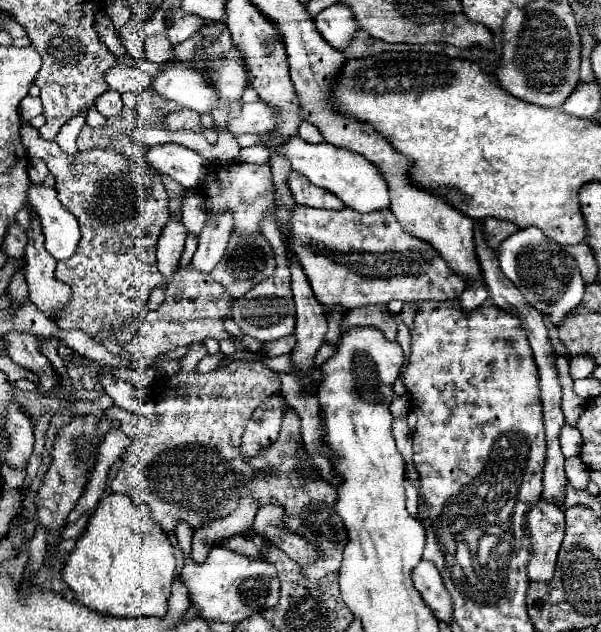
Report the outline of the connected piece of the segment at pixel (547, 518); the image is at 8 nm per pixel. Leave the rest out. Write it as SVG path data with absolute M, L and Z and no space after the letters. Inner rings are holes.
M540 500L528 512L528 530L534 548L534 556L528 562L528 576L534 582L552 580L556 556L564 538L564 510Z

